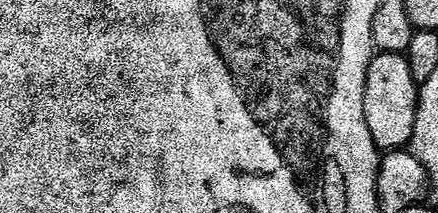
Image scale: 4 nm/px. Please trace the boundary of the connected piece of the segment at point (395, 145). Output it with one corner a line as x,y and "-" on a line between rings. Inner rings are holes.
373,54
372,64
366,77
366,125
370,125
370,137
381,152
399,151
407,148
416,131
416,122
420,116
420,89
410,73
407,54

